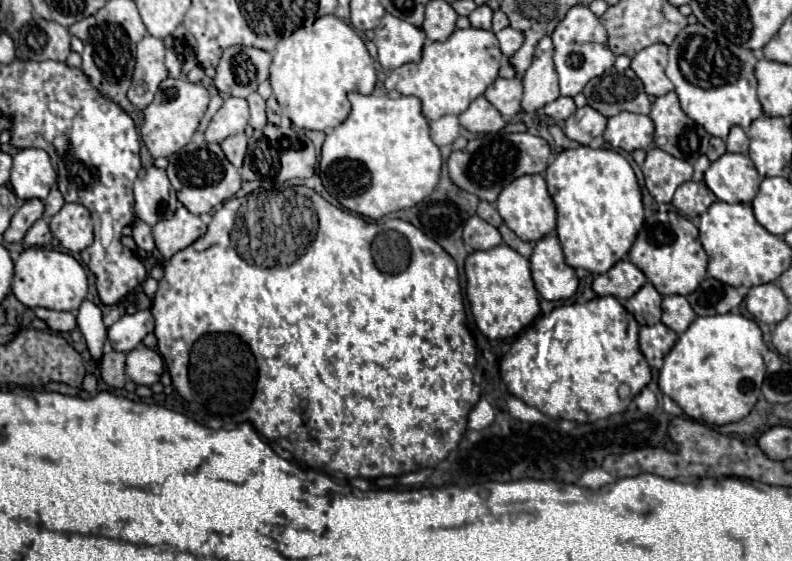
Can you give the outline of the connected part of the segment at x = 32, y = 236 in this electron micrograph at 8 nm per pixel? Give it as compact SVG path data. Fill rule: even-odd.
M37 220L29 228L29 232L25 234L25 244L27 246L39 246L39 248L43 248L43 246L49 246L51 240L53 240L53 236L51 236L49 224L45 220Z

